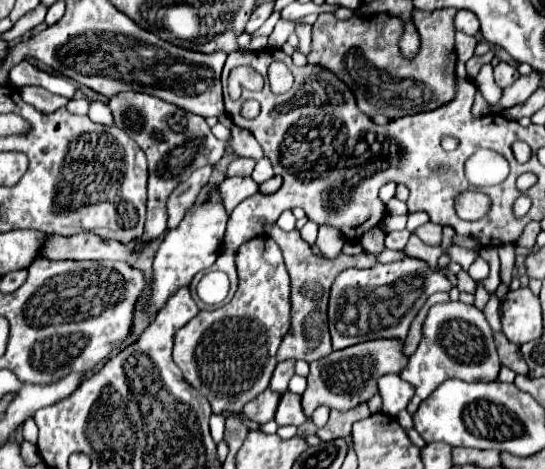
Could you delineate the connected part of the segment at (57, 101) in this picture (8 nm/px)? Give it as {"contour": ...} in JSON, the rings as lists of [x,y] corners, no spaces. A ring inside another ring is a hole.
{"contour":[[[26,86],[26,88],[22,88],[20,96],[22,96],[24,102],[32,104],[36,110],[46,112],[46,114],[56,112],[58,108],[64,108],[68,104],[68,100],[64,96],[50,94],[44,88],[38,88],[38,86]]]}

